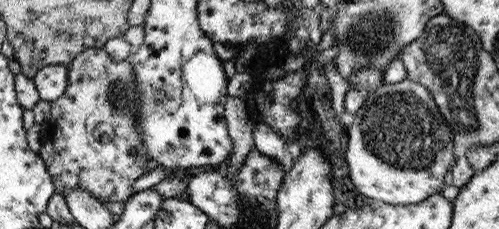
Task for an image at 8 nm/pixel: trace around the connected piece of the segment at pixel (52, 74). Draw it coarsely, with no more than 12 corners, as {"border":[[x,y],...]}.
{"border":[[50,65],[32,78],[42,101],[68,87],[69,66]]}

